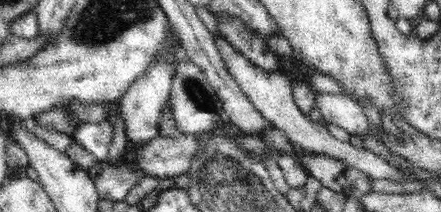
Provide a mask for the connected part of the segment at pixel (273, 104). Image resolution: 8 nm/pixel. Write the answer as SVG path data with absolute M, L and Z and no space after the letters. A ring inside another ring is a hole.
M219 33L212 34L215 41L216 49L219 51L229 74L237 81L242 91L249 97L249 100L255 105L255 108L272 127L279 128L285 135L289 135L289 141L297 147L298 150L310 151L327 155L330 158L341 160L346 166L357 168L361 173L369 176L372 180L393 180L394 182L409 182L411 178L403 177L401 172L395 167L382 160L377 154L373 154L368 149L355 149L349 142L337 140L326 126L319 124L310 117L305 115L293 101L291 92L292 80L289 76L281 72L270 73L251 63L249 59L241 56L229 41L225 40L225 35Z

